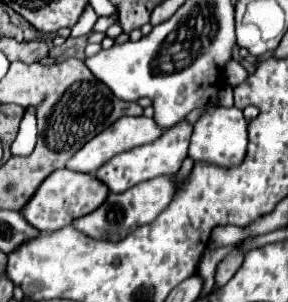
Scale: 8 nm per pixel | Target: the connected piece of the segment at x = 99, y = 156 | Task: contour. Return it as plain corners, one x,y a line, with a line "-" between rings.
125,116
91,138
65,166
75,172
93,174
113,156
157,140
165,130
157,128
153,118

